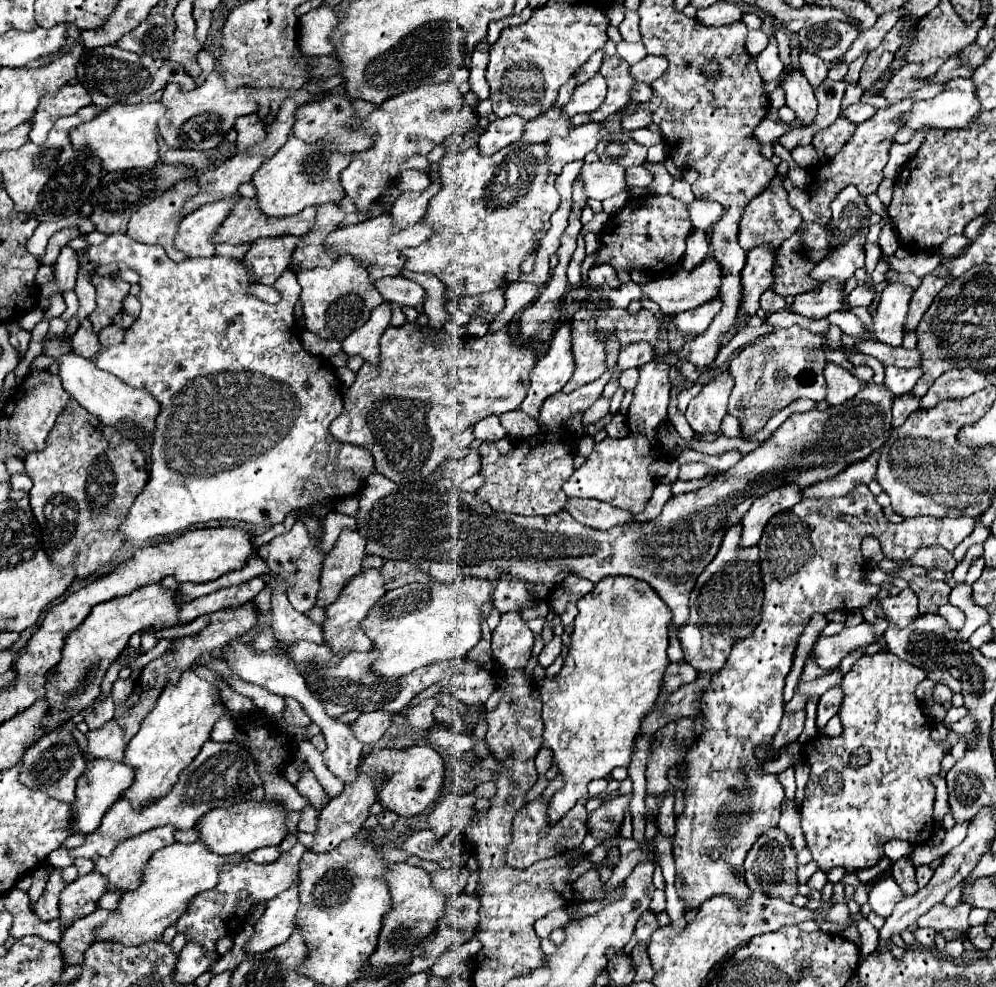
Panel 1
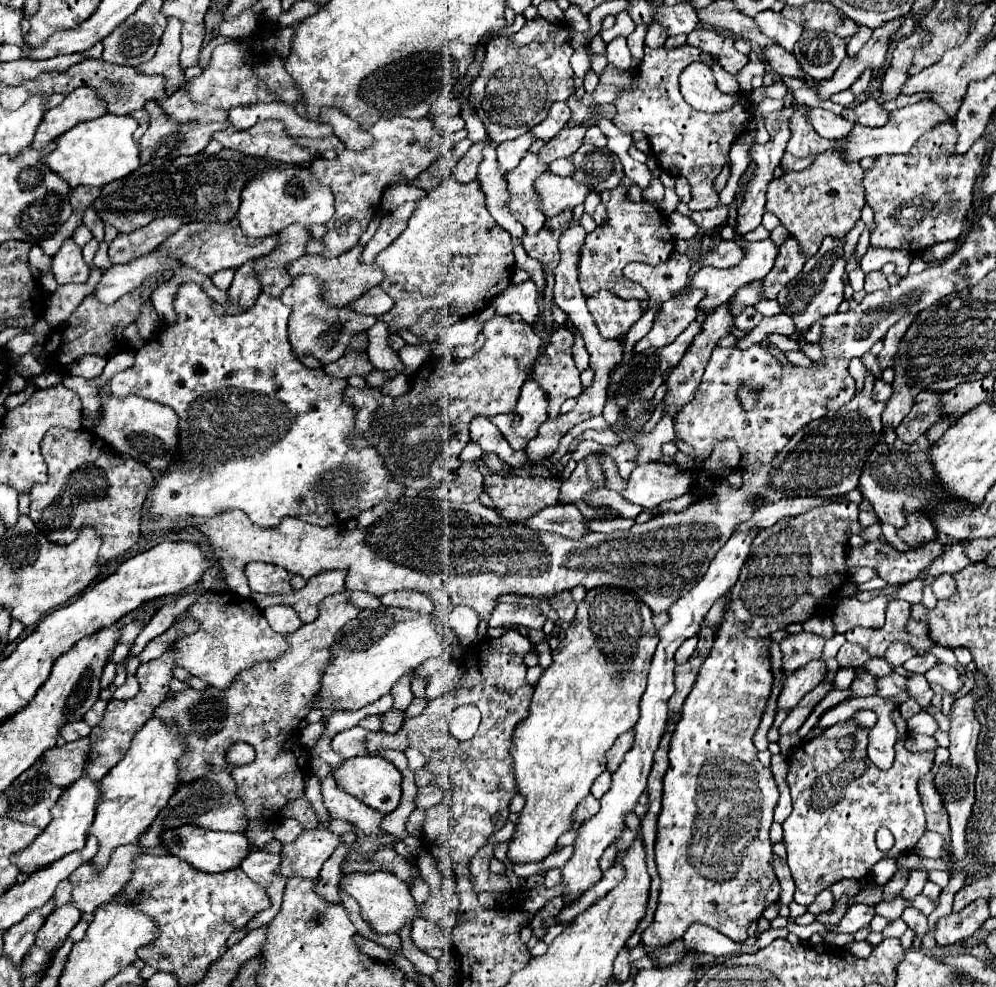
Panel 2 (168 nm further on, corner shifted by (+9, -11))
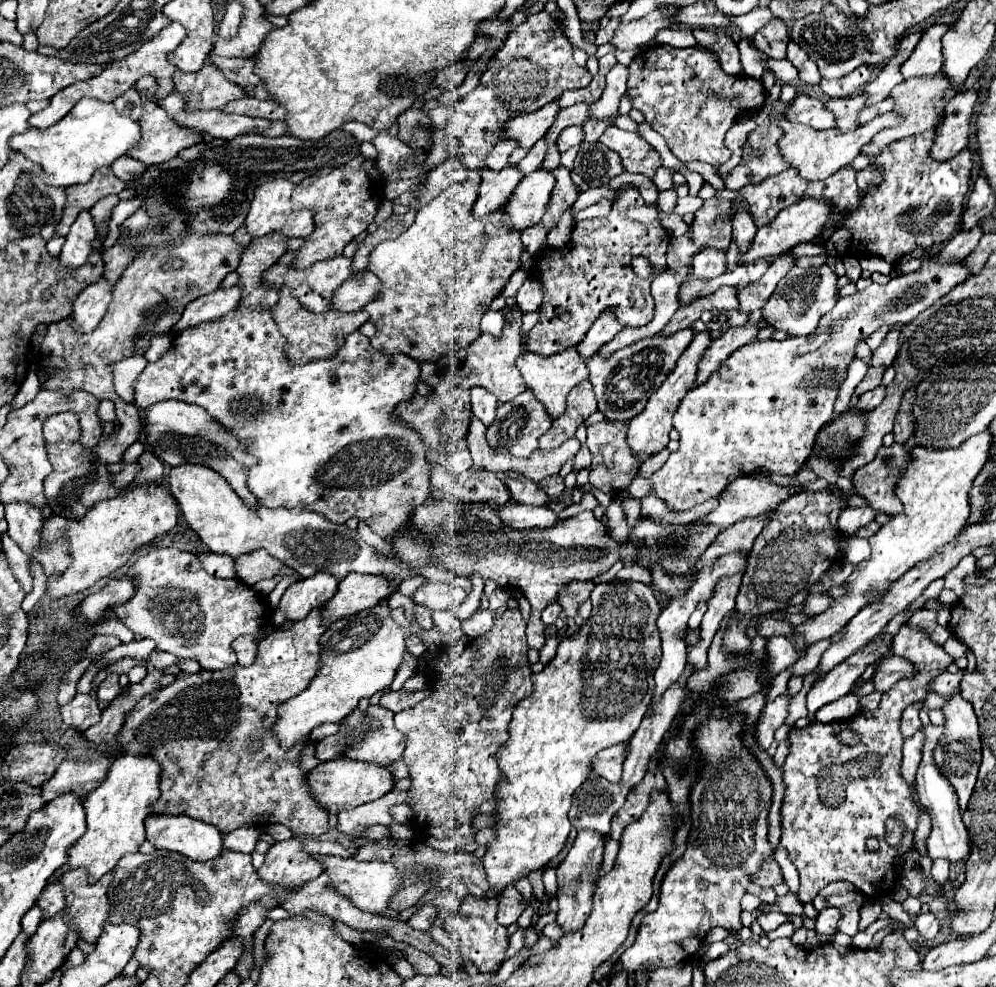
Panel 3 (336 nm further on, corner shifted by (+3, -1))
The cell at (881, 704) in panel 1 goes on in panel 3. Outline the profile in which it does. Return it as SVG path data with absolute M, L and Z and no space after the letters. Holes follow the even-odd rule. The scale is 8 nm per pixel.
M904 627L896 633L892 640L892 652L894 655L904 657L914 664L918 677L916 679L904 679L898 681L888 693L884 693L880 705L876 711L864 711L858 713L846 721L836 721L836 723L814 723L804 729L792 729L788 735L790 741L790 755L784 761L784 783L786 783L786 797L782 801L782 845L788 849L792 863L796 865L800 873L800 889L798 889L798 899L802 903L810 903L816 893L826 887L830 881L850 881L856 885L864 896L877 900L876 897L884 895L890 891L894 879L896 879L896 867L892 859L900 853L906 853L912 849L912 835L916 831L918 819L920 819L920 807L914 801L912 787L904 781L900 773L902 765L902 743L904 735L900 731L900 715L902 711L914 703L918 697L926 697L926 683L934 679L936 675L944 673L946 667L954 661L946 651L940 647L924 633L918 629ZM852 727L860 733L860 743L854 747L846 747L836 739L838 729ZM894 817L900 819L906 825L906 833L902 837L902 843L898 847L892 847L886 843L886 821ZM868 837L876 837L880 841L880 849L870 853L864 847L864 841Z

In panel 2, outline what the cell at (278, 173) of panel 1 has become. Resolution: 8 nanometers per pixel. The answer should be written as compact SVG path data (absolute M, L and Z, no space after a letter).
M282 167L272 169L248 183L248 187L242 191L242 203L238 209L238 221L240 229L246 237L268 237L274 233L280 233L284 227L298 223L302 227L322 225L328 223L328 219L334 215L334 199L332 193L328 193L326 187L320 187L308 169L294 169L294 167Z

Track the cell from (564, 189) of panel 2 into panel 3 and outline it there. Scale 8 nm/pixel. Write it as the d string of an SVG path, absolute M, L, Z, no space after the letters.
M538 169L534 173L528 173L514 189L510 201L504 205L504 209L510 213L510 227L524 231L526 227L536 225L550 203L552 189L554 189L552 171Z

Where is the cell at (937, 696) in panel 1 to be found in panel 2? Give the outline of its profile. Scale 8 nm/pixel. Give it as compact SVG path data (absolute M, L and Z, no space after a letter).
M912 675L912 677L908 677L908 683L906 683L906 691L908 691L908 695L910 697L914 697L916 701L918 701L918 705L920 707L926 707L926 705L930 705L930 701L932 701L932 689L930 689L930 683L926 681L926 677L924 675Z

